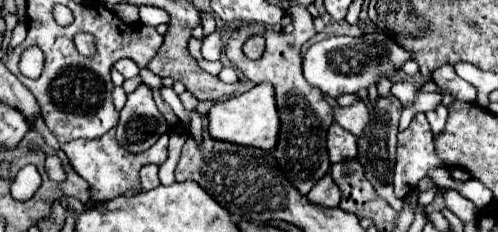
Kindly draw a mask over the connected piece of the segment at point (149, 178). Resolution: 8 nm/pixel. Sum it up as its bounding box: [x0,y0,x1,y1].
[140,163,160,191]

